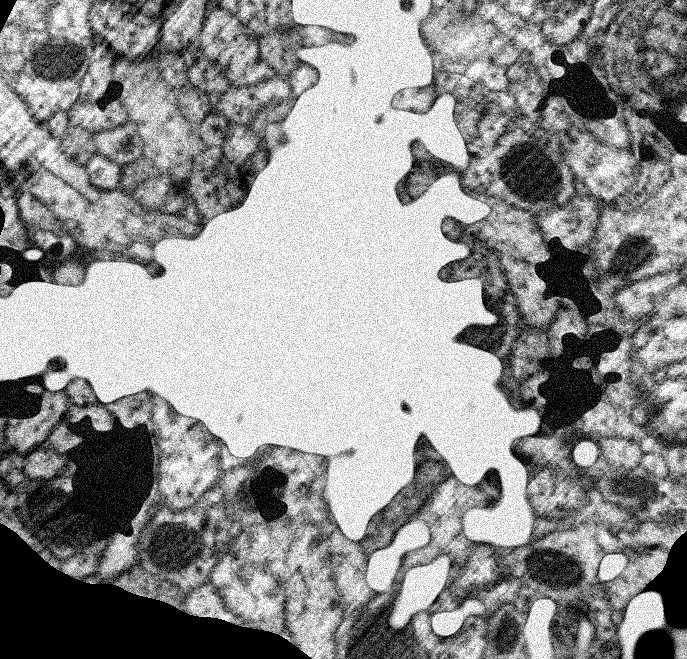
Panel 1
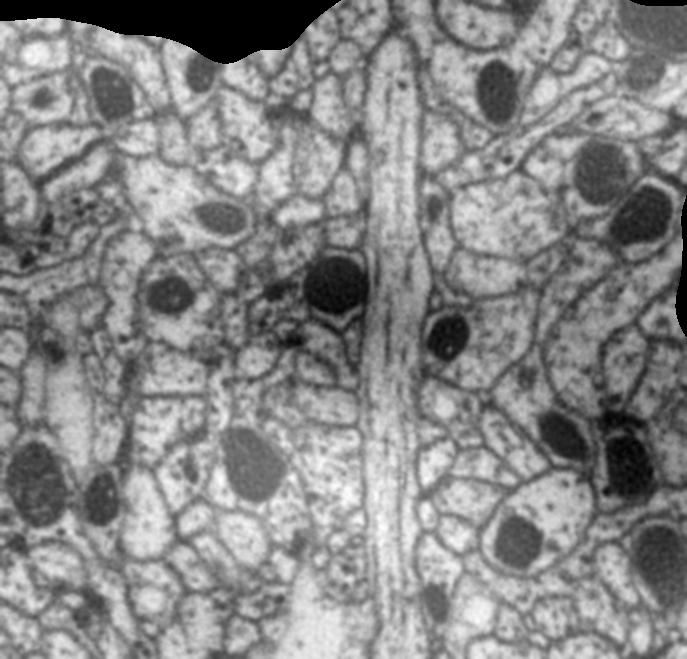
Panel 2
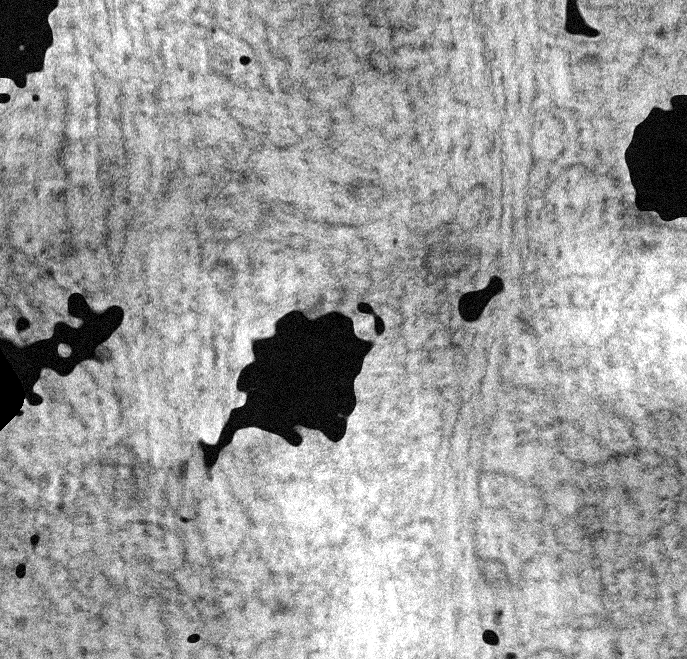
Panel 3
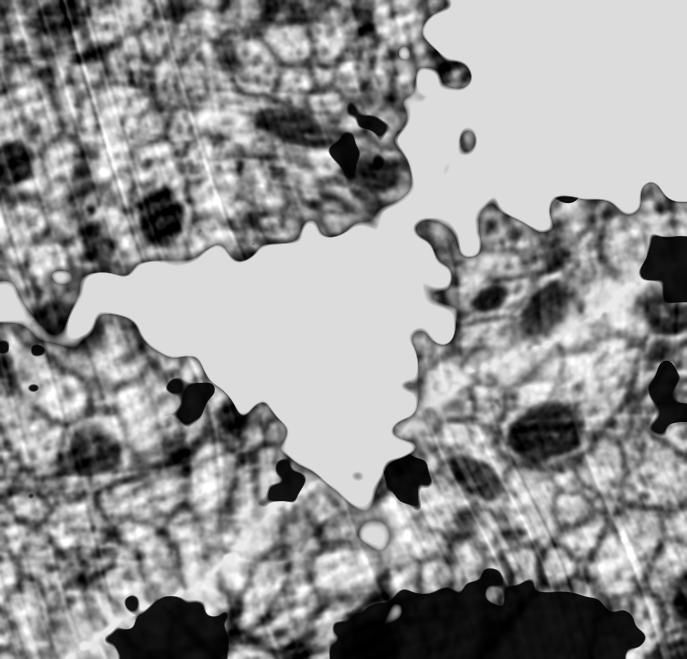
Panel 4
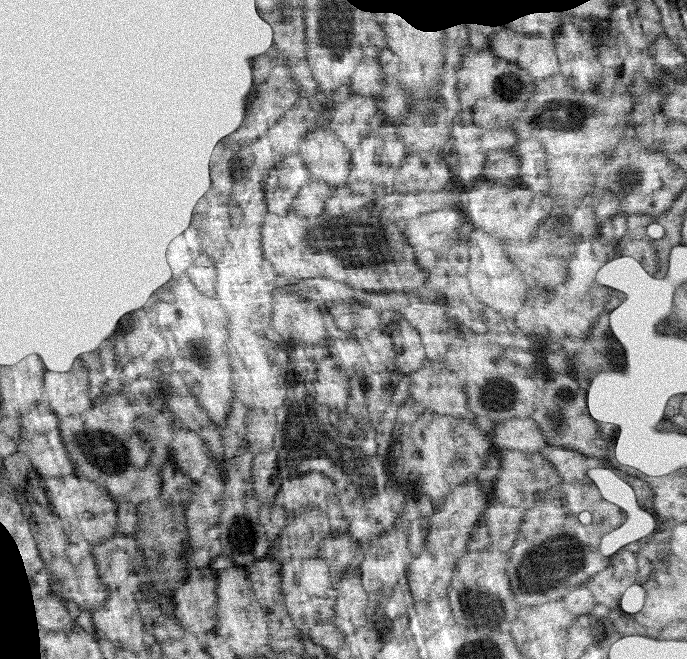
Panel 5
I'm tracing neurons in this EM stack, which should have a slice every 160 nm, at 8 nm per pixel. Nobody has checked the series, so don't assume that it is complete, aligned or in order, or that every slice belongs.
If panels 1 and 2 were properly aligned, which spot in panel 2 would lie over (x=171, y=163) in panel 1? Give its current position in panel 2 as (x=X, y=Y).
(x=337, y=624)

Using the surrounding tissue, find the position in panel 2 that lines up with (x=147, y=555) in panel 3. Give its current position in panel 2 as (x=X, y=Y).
(x=59, y=572)

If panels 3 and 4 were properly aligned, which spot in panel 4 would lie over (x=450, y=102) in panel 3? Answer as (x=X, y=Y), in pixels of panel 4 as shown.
(x=339, y=24)

